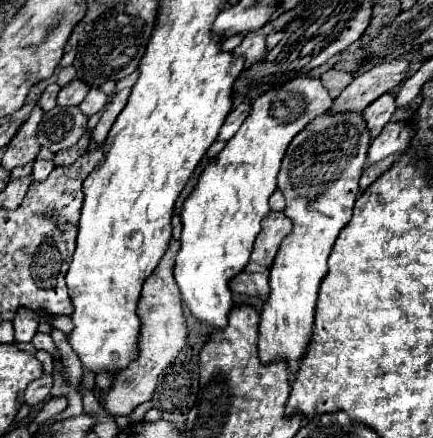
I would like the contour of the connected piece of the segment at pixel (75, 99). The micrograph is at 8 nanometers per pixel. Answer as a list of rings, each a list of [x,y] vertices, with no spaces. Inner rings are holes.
[[[73,80],[65,88],[61,88],[57,96],[57,104],[59,106],[79,106],[81,100],[87,96],[87,92],[89,92],[87,84],[83,84],[81,80]]]

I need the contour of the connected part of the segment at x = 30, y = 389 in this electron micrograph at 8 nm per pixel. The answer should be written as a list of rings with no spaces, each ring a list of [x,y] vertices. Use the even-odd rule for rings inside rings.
[[[43,374],[41,378],[33,380],[33,382],[27,386],[23,400],[25,400],[29,406],[35,406],[35,404],[43,402],[43,400],[49,396],[51,386],[53,386],[53,376],[51,376],[51,374]]]

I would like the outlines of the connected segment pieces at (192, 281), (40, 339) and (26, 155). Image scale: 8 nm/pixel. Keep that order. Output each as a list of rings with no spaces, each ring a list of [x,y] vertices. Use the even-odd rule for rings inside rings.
[[[299,76],[281,88],[269,90],[255,98],[251,102],[251,112],[247,120],[241,124],[237,134],[225,144],[225,148],[219,152],[215,160],[211,160],[199,180],[193,192],[187,196],[183,210],[181,210],[181,250],[175,260],[175,282],[181,288],[181,296],[185,306],[193,312],[193,316],[211,328],[225,328],[227,314],[231,312],[231,290],[229,280],[239,274],[253,250],[253,242],[257,234],[261,232],[261,220],[269,214],[269,196],[277,188],[277,174],[281,168],[281,160],[285,156],[285,150],[289,148],[293,136],[301,132],[309,122],[313,122],[319,114],[325,114],[331,110],[331,96],[321,84],[319,78],[311,76]]]
[[[37,332],[35,338],[33,338],[33,346],[35,346],[37,350],[45,350],[45,352],[51,354],[51,356],[55,356],[55,354],[57,354],[57,358],[61,356],[59,350],[57,350],[57,346],[53,344],[53,338],[51,338],[49,334],[41,334],[41,332]]]
[[[35,106],[35,110],[31,112],[31,116],[25,120],[25,124],[19,128],[19,132],[15,134],[15,138],[9,142],[5,156],[3,156],[3,168],[5,170],[13,170],[17,166],[25,166],[29,162],[35,162],[41,146],[37,144],[37,126],[41,122],[43,110],[41,106]]]

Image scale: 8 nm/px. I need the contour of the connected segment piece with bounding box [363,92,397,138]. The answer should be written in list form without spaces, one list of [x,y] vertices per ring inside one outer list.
[[[383,94],[379,96],[373,104],[369,104],[365,108],[365,122],[369,124],[369,132],[371,132],[371,138],[379,136],[379,132],[383,130],[383,126],[391,120],[393,112],[397,110],[397,104],[395,104],[395,94]]]

